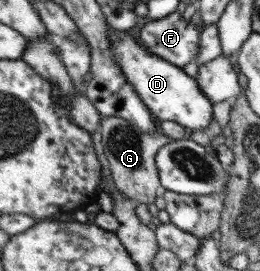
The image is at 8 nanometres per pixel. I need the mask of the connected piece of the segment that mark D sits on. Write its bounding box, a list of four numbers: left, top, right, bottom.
[107,25,212,131]

